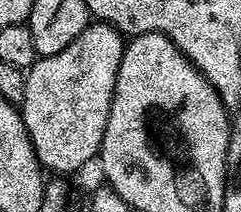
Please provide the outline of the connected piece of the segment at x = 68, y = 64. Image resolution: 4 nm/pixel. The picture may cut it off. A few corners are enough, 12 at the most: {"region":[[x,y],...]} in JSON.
{"region":[[91,22],[26,72],[20,105],[43,169],[102,151],[126,44]]}

